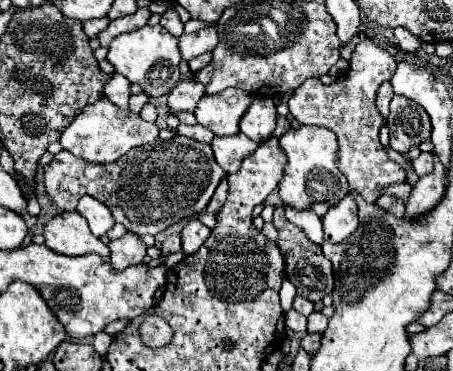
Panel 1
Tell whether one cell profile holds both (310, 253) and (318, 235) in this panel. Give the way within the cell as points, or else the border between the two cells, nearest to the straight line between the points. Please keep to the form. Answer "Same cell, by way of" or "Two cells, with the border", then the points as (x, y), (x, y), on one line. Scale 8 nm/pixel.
Two cells, with the border (283, 206), (286, 218), (300, 228), (312, 242), (320, 245)

